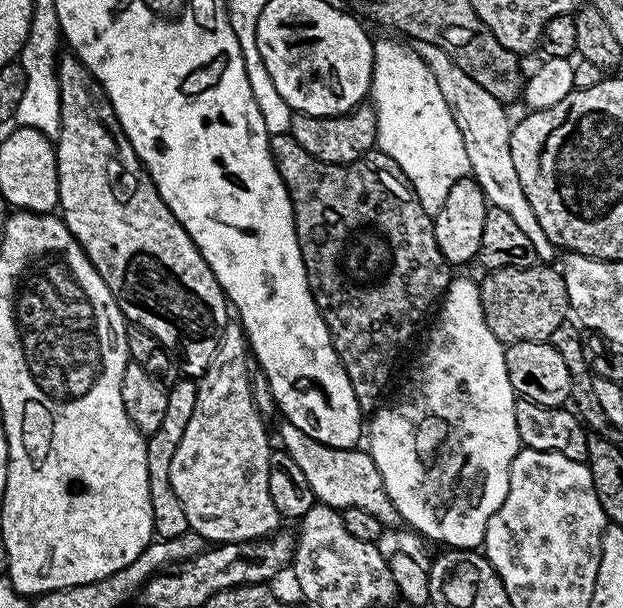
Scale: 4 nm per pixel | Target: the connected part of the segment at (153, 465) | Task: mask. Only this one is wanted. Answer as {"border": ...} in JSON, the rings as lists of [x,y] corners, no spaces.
{"border":[[[181,378],[168,388],[166,415],[158,425],[158,430],[147,437],[146,470],[150,486],[150,510],[152,511],[152,527],[155,535],[161,540],[178,538],[189,531],[186,522],[186,510],[182,510],[182,502],[178,502],[178,494],[174,494],[174,486],[170,486],[170,462],[174,462],[174,454],[178,451],[178,442],[182,442],[182,434],[186,434],[186,425],[194,415],[194,402],[198,402],[197,381],[192,378]]]}

